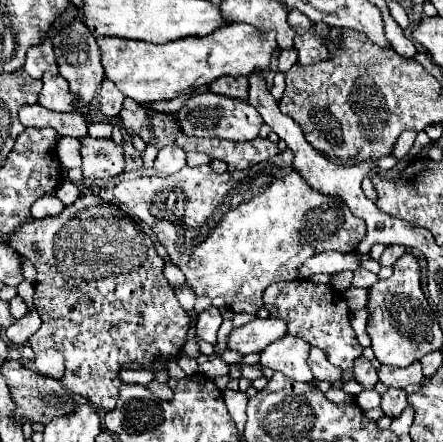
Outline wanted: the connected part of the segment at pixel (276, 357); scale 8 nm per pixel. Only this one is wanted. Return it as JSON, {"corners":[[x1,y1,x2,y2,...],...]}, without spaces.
{"corners":[[284,335,260,353,260,365,270,367,272,371,280,371,294,381,312,381,314,377,306,363,308,351,310,345,304,339]]}

